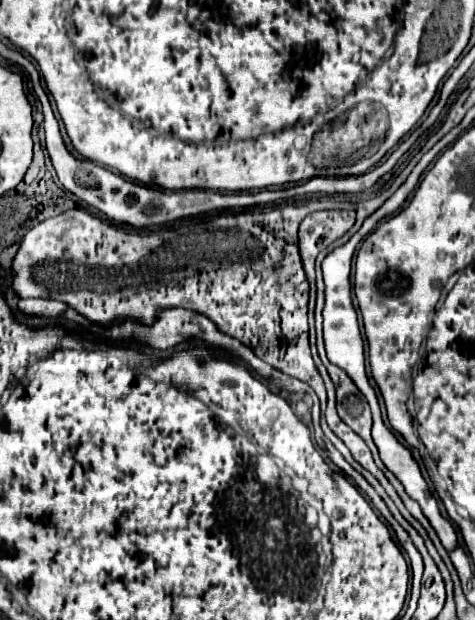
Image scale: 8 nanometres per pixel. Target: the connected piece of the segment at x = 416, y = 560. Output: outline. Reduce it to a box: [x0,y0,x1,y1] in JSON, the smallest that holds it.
[402,542,422,598]

